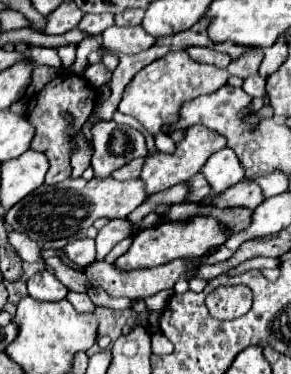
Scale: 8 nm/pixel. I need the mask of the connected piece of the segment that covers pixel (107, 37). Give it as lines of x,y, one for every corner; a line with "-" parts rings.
110,26
102,34
102,48
90,52
88,62
98,64
106,54
138,54
154,44
154,38
148,36
142,26
130,26
130,28
120,28
120,26

